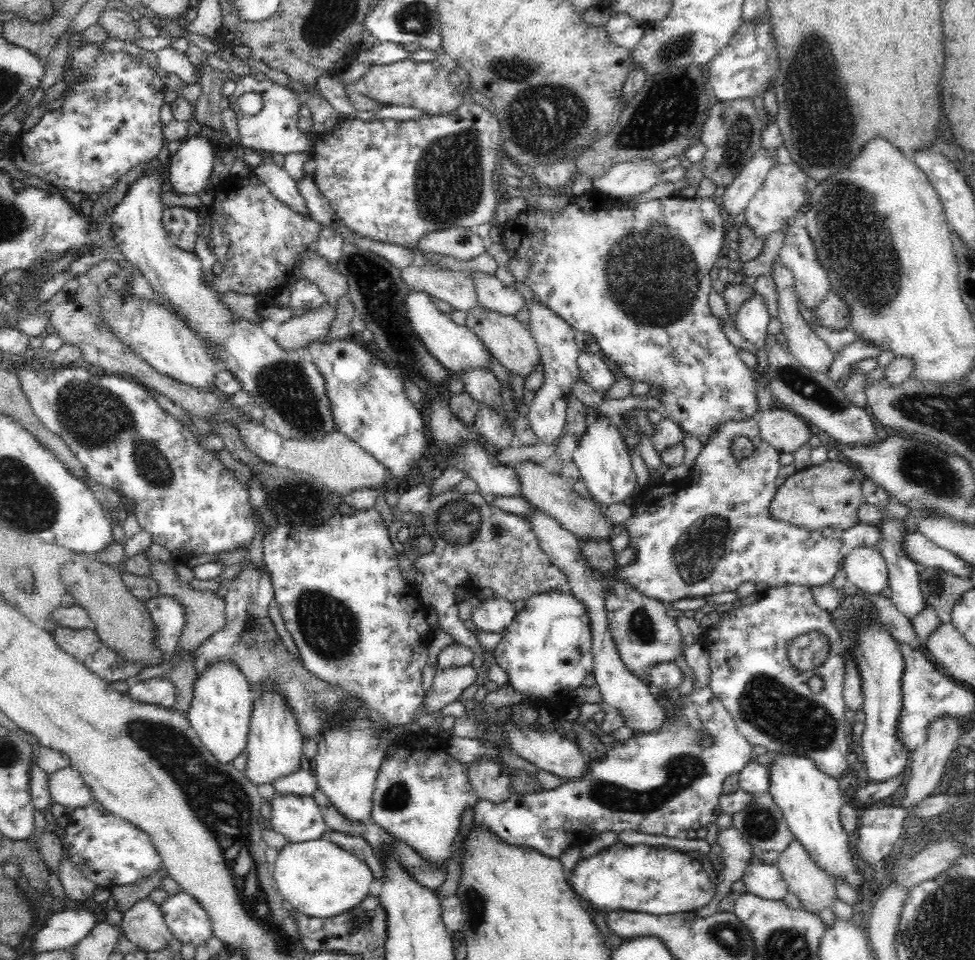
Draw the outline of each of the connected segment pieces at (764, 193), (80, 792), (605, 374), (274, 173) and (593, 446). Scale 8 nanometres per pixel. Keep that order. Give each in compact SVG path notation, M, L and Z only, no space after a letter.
M794 162L783 165L780 163L774 164L768 171L762 186L745 208L745 223L752 229L752 233L756 235L756 238L763 241L773 232L780 231L787 218L795 216L797 210L807 207L809 194L806 190L806 181L808 177L798 166Z
M71 765L46 777L48 777L48 792L54 804L75 809L85 807L94 800L91 788Z
M580 352L577 357L577 366L583 381L601 395L615 381L613 372L605 360L600 359L597 354L592 352Z
M266 156L266 160L251 172L251 176L261 180L278 200L289 205L295 213L299 213L302 217L311 217L305 198L297 189L296 181L292 180L284 172L283 167L277 166L270 158Z
M592 420L578 440L573 459L592 502L598 503L602 508L607 509L612 504L635 496L637 476L632 469L630 453L621 435L621 429L615 428L613 421Z

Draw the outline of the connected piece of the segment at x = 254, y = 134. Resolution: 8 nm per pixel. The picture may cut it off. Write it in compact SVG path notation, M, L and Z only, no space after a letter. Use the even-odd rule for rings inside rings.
M252 74L240 78L236 82L235 91L229 96L229 108L235 112L237 118L237 128L240 134L239 146L244 149L255 149L267 155L269 152L278 152L278 154L292 155L296 152L310 151L313 148L313 140L307 137L307 134L298 129L296 118L298 118L298 99L292 90L278 86L270 79L266 78L262 82L256 82ZM246 92L256 92L260 94L263 100L262 110L254 116L242 114L236 106L236 100L246 94Z

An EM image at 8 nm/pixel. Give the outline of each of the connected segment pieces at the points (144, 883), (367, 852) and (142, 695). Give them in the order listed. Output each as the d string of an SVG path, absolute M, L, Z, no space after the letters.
M162 867L162 870L150 875L150 878L144 878L144 880L138 880L134 884L124 887L118 886L110 890L112 898L116 901L116 909L123 916L135 903L147 899L152 891L159 888L165 876L166 870Z
M335 831L330 832L330 839L332 839L332 843L352 853L359 860L363 860L373 872L374 882L383 881L384 863L380 860L380 856L366 843L366 840Z
M164 678L134 679L129 683L127 694L131 699L144 704L172 708L176 696L172 681Z

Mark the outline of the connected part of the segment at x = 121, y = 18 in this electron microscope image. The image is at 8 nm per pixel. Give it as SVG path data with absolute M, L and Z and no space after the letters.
M106 7L99 11L99 24L104 28L109 37L119 38L124 42L136 44L140 40L139 24L130 14L118 12Z

